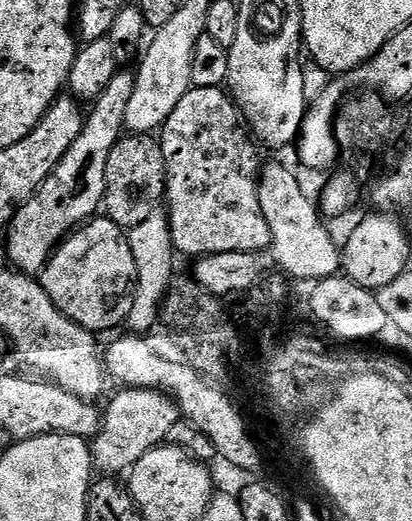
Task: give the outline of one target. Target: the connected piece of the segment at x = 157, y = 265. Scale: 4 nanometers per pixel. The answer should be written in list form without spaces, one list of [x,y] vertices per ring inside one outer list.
[[[159,210],[155,215],[147,218],[147,221],[130,229],[128,238],[137,270],[137,288],[135,304],[129,315],[127,326],[132,333],[141,336],[147,334],[145,332],[149,331],[156,323],[158,324],[160,309],[175,278],[175,273],[173,273],[175,249],[171,238],[168,215]]]

